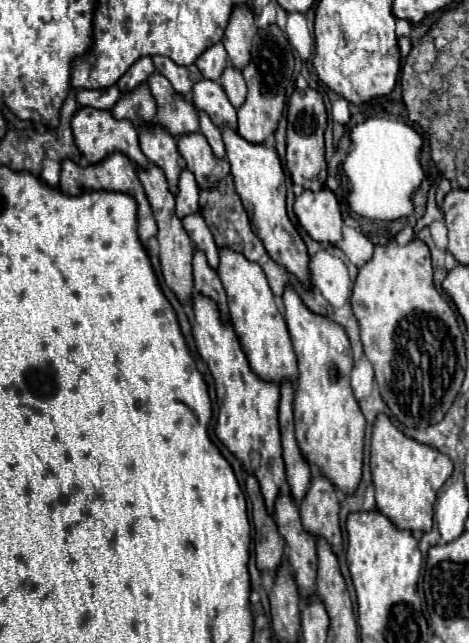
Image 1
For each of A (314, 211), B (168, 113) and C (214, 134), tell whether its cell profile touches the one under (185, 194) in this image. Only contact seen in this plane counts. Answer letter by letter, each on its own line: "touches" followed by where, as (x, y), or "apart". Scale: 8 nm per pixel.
A: apart
B: apart
C: apart

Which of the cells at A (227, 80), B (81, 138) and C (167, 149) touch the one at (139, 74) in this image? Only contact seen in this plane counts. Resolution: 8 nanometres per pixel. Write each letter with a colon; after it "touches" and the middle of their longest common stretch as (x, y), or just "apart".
A: apart
B: apart
C: apart

